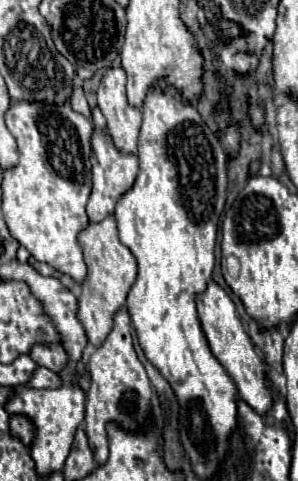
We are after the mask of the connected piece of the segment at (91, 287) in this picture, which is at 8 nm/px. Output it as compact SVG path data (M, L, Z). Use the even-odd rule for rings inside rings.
M113 216L105 218L103 222L89 224L79 234L79 244L83 248L83 256L85 256L85 264L87 264L87 278L81 284L83 292L79 298L77 318L83 324L89 342L93 346L101 346L113 328L115 314L125 306L127 292L137 278L137 262L135 262L135 256L131 254L131 250L119 242L117 222Z

